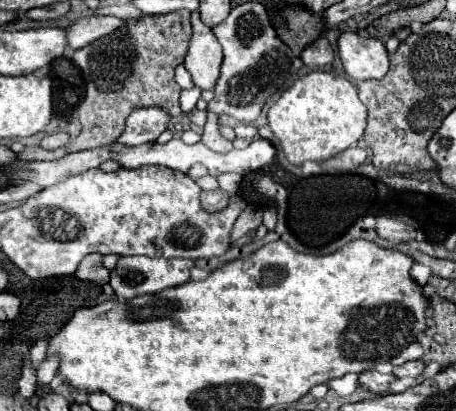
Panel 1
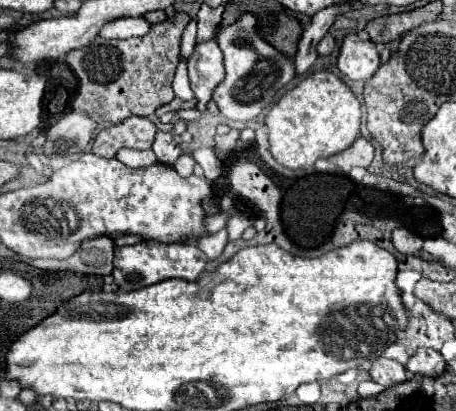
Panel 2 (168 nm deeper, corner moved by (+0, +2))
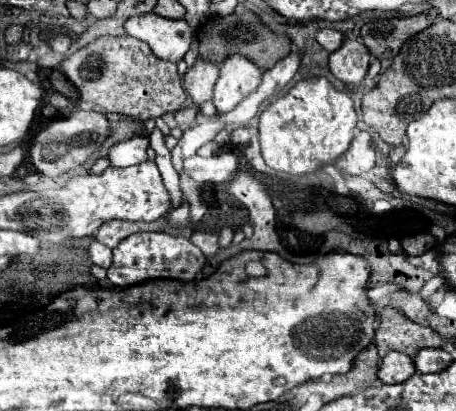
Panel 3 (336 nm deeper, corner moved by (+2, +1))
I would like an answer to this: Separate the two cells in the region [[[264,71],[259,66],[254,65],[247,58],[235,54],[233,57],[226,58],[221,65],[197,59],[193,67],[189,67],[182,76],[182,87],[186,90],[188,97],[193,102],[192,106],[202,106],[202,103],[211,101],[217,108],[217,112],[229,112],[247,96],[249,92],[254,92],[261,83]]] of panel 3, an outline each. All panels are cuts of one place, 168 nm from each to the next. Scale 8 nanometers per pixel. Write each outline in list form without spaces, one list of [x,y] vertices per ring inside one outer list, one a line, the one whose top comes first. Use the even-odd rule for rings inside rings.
[[[235,54],[220,65],[220,73],[214,86],[212,102],[217,112],[229,112],[261,83],[264,71],[247,58]]]
[[[197,59],[193,67],[189,67],[184,76],[182,76],[182,87],[186,90],[188,97],[193,102],[192,106],[202,106],[202,103],[206,101],[211,101],[213,98],[213,91],[215,83],[218,79],[218,74],[220,73],[220,65],[206,62],[203,59]]]

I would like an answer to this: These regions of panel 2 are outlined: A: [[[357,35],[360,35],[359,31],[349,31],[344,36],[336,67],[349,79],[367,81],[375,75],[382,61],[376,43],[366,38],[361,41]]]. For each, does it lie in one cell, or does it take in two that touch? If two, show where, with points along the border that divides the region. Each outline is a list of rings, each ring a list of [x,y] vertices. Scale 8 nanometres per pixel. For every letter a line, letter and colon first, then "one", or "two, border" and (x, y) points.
A: one

